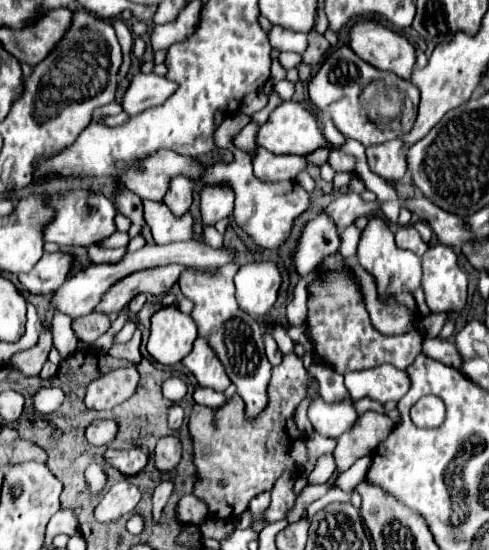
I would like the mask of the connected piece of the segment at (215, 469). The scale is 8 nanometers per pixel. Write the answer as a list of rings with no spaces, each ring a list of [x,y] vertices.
[[[285,355],[283,363],[279,367],[273,367],[273,377],[269,381],[269,405],[267,409],[257,417],[257,419],[247,419],[243,411],[243,401],[239,395],[233,395],[221,409],[209,409],[203,405],[195,405],[189,417],[189,433],[193,441],[193,465],[195,465],[195,487],[193,495],[201,499],[207,505],[207,519],[227,519],[235,521],[243,511],[247,511],[249,501],[263,493],[271,491],[275,479],[285,471],[293,469],[299,471],[307,463],[307,447],[305,447],[305,437],[297,429],[293,421],[293,413],[297,405],[305,399],[305,393],[313,385],[313,377],[307,373],[303,367],[303,361],[297,355]]]

